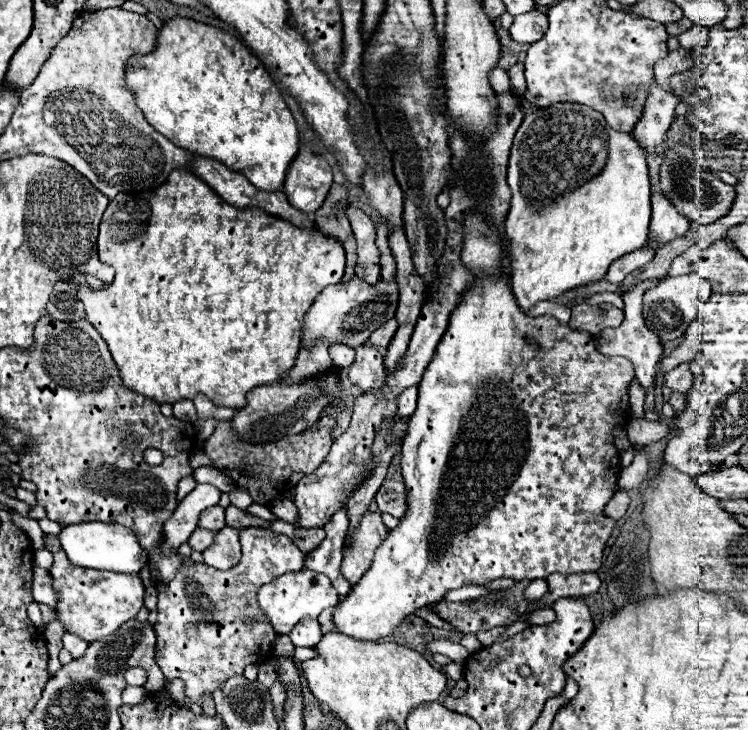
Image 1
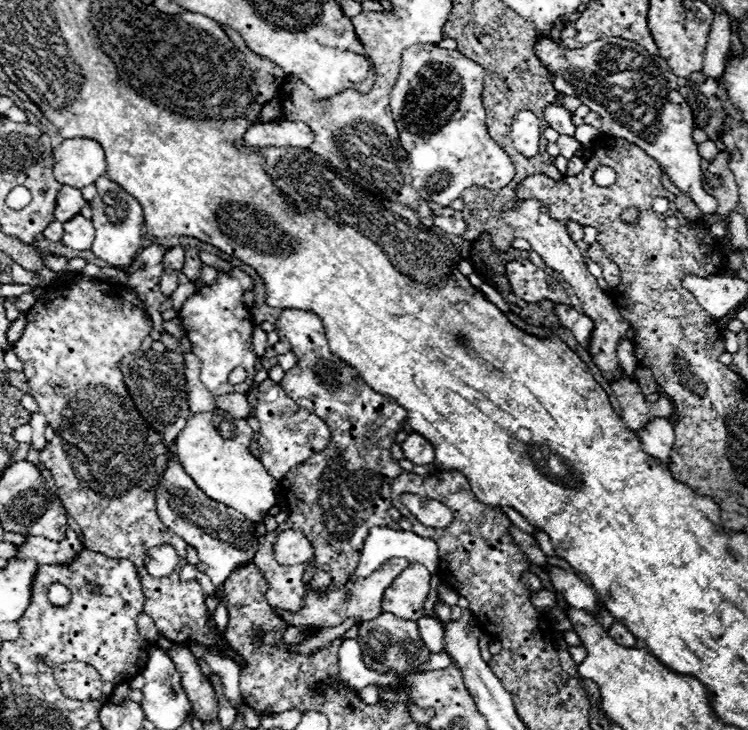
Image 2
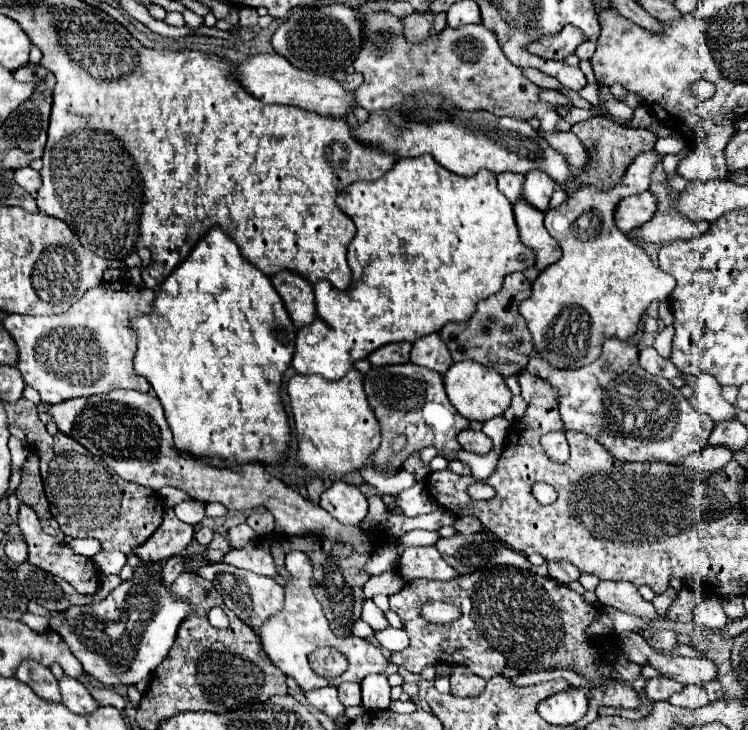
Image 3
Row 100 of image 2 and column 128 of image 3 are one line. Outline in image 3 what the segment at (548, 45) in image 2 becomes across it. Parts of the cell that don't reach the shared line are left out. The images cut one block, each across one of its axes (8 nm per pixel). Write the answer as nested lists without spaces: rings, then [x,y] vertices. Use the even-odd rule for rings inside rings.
[[[136,564],[136,574],[132,580],[122,582],[116,590],[108,594],[106,600],[86,606],[72,606],[64,614],[66,622],[56,630],[62,640],[70,646],[72,654],[82,662],[82,668],[88,676],[94,676],[104,686],[132,686],[142,680],[150,680],[152,672],[158,668],[158,664],[166,658],[170,652],[180,622],[194,610],[192,604],[184,600],[174,600],[170,590],[160,584],[160,574],[148,572],[150,564]]]

